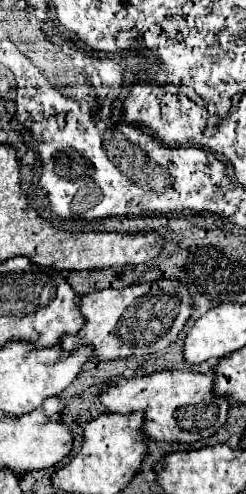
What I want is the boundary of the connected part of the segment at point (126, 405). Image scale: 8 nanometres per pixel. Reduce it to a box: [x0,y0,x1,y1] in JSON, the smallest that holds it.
[98,371,228,443]

